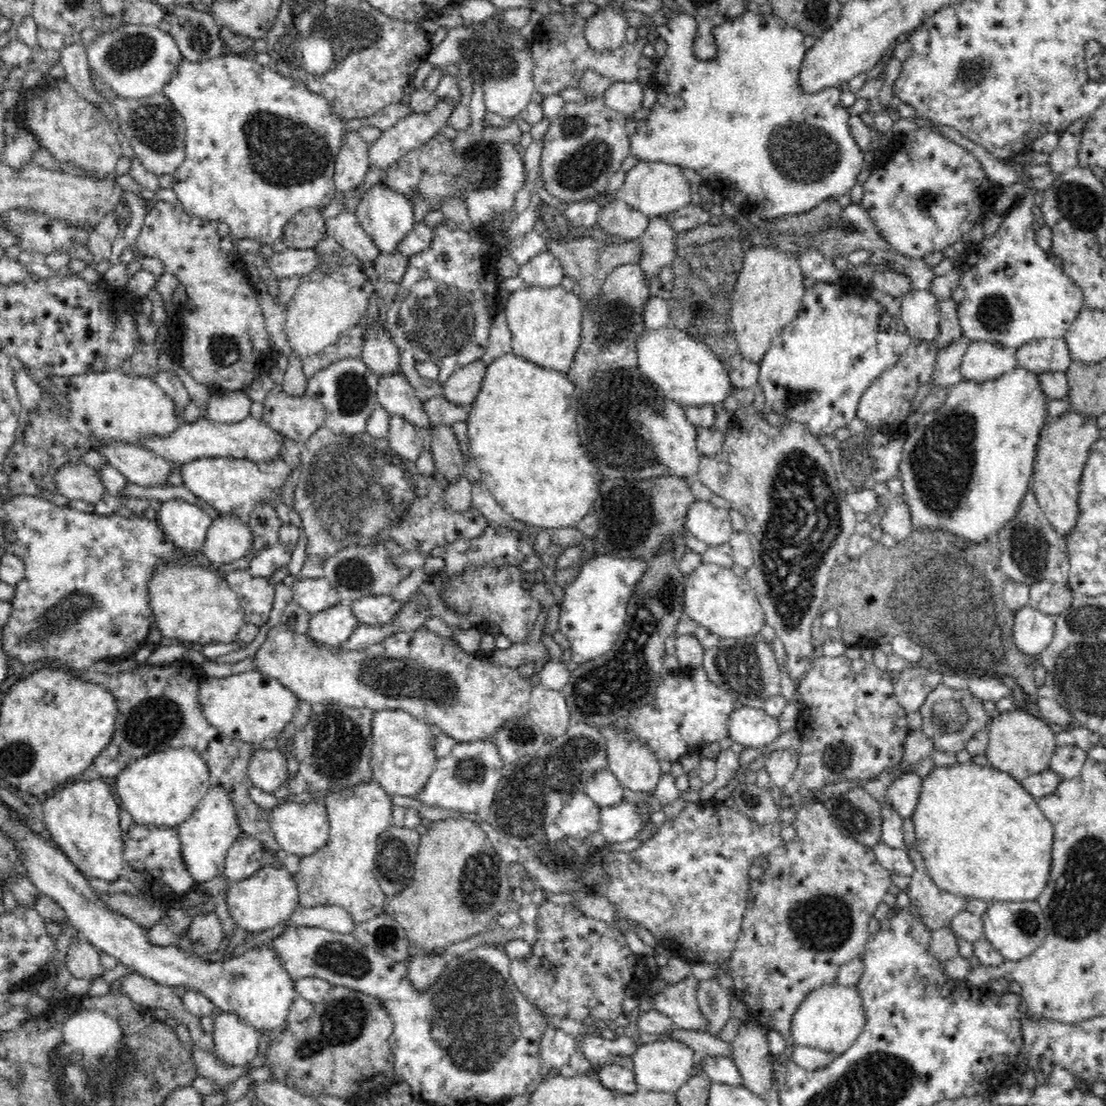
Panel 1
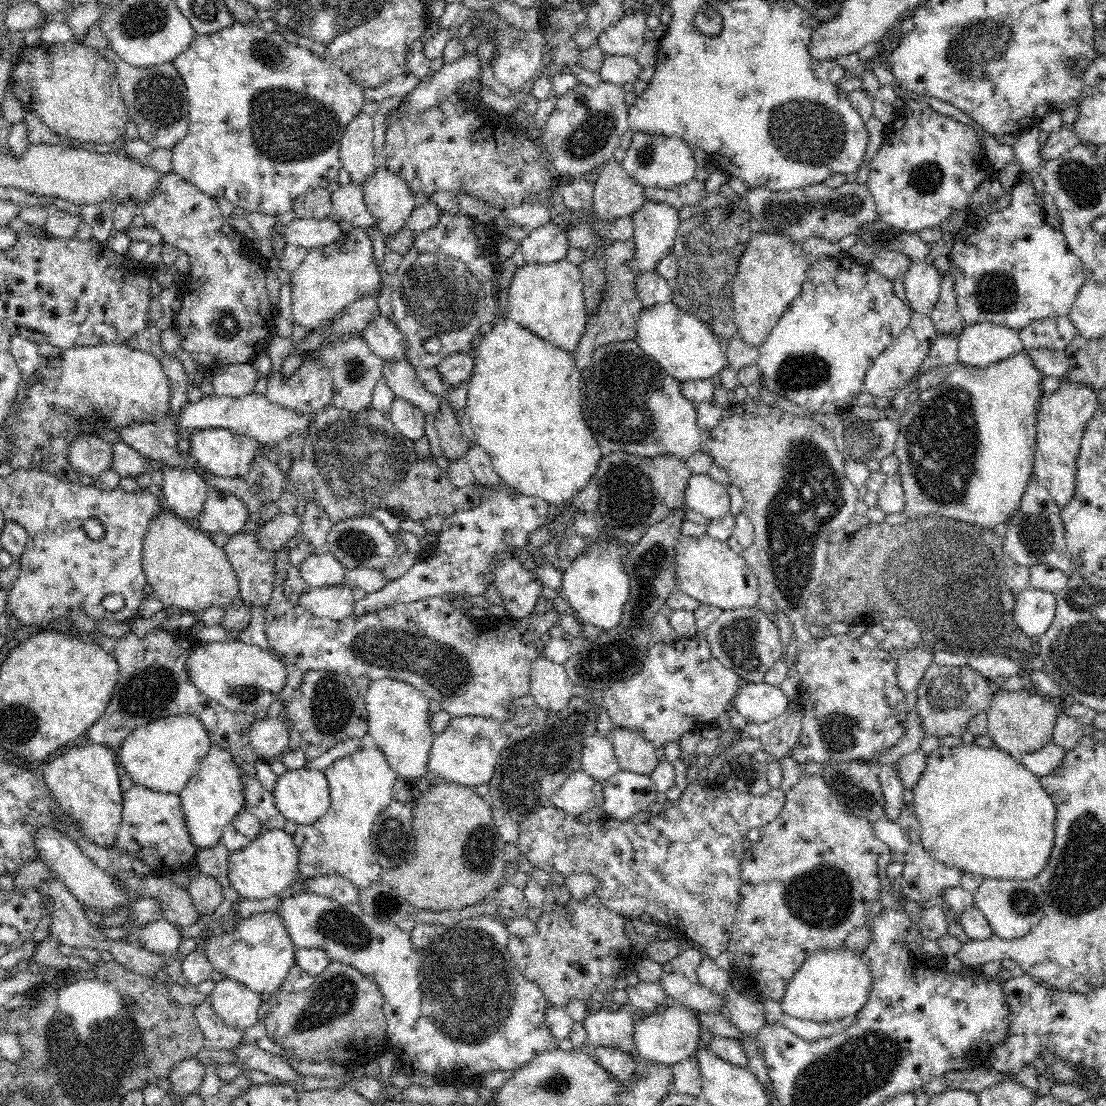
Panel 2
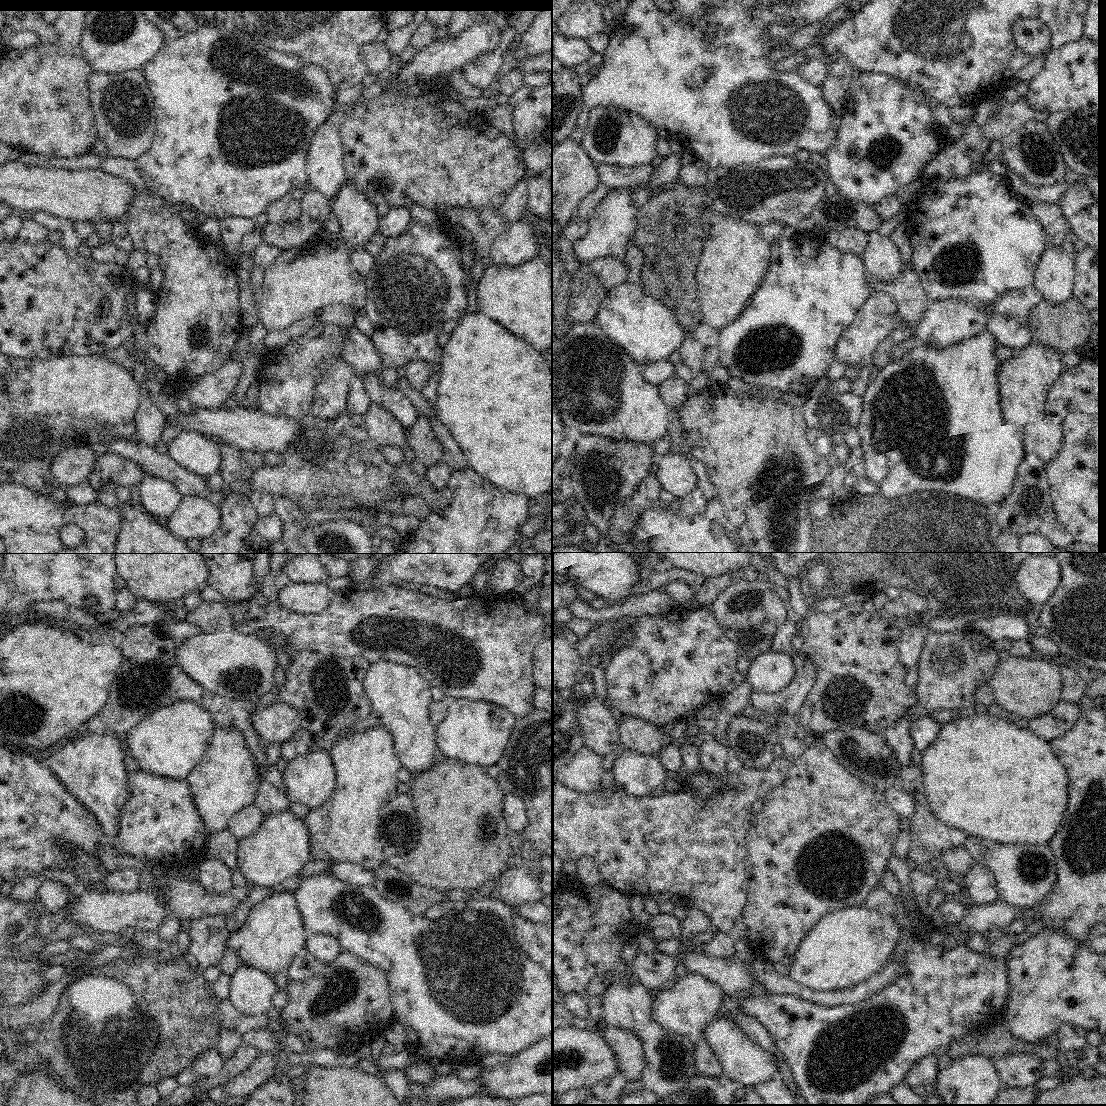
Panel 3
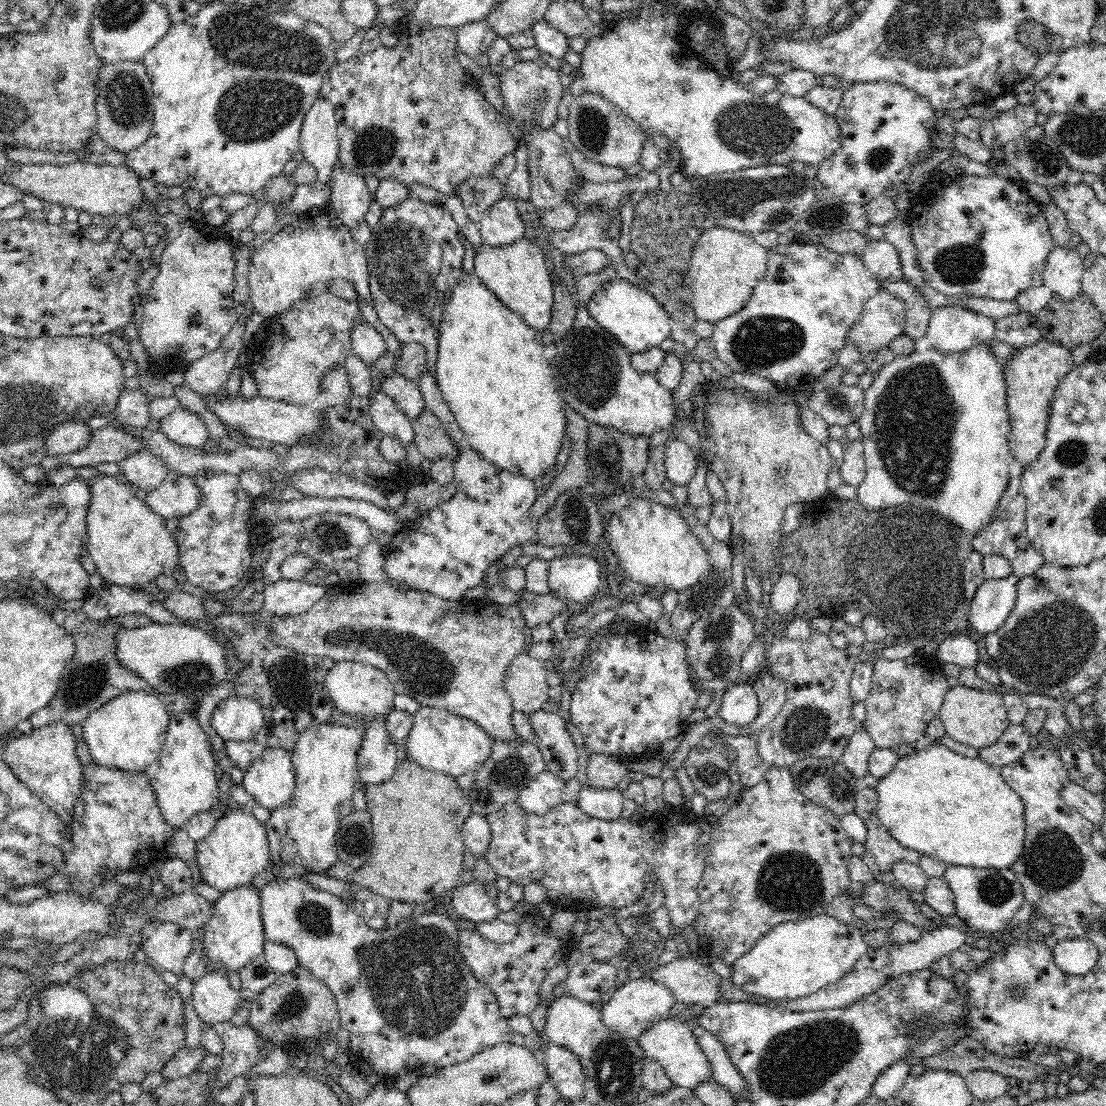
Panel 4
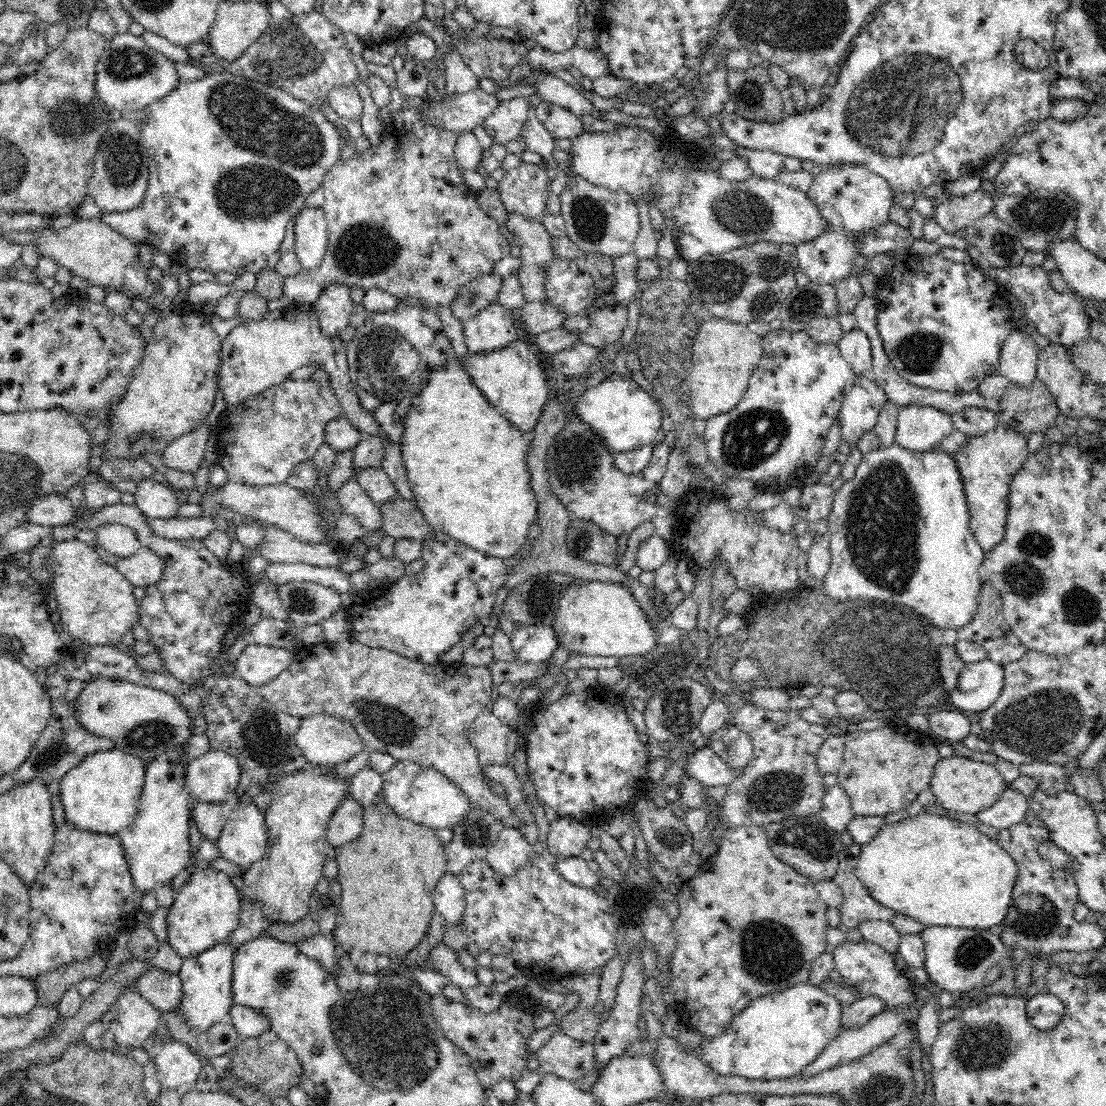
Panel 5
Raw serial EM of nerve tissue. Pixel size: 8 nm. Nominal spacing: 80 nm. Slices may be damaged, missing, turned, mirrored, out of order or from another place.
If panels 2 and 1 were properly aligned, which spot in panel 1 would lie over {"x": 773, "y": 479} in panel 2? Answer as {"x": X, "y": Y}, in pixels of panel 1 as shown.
{"x": 774, "y": 505}

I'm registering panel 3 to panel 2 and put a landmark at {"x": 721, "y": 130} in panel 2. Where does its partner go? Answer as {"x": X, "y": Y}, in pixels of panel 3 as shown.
{"x": 677, "y": 108}

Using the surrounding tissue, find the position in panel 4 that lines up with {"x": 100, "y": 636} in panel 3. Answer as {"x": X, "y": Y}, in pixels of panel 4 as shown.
{"x": 69, "y": 623}

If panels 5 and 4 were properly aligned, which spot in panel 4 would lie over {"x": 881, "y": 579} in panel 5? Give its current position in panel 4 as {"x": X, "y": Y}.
{"x": 914, "y": 490}

